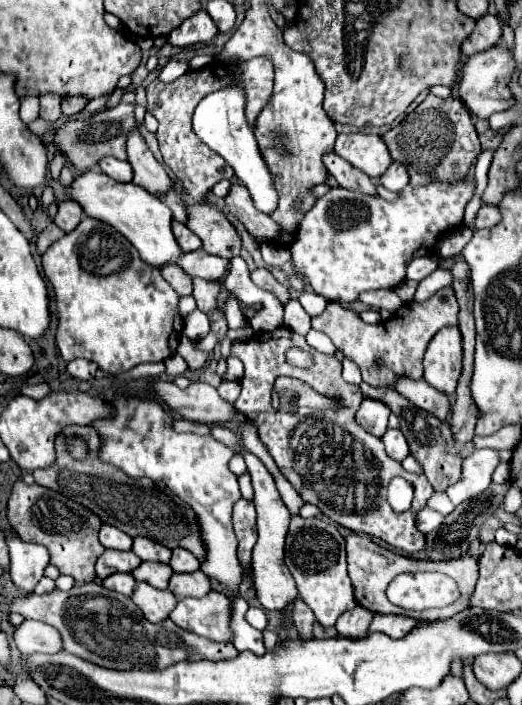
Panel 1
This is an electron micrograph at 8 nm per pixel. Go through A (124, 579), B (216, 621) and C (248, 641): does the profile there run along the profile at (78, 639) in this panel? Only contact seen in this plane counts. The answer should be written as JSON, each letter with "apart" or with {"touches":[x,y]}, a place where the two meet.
{"A":{"touches":[115,590]},"B":{"touches":[197,634]},"C":{"touches":[234,647]}}

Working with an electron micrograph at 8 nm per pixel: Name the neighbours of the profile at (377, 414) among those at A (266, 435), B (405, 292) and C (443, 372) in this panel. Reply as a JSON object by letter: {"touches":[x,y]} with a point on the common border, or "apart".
{"A":{"touches":[360,426]},"B":"apart","C":"apart"}

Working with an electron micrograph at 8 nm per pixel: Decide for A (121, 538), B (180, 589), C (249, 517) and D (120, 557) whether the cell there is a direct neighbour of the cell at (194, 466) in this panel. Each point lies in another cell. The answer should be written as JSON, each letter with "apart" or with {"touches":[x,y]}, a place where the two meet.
{"A":"apart","B":{"touches":[205,573]},"C":{"touches":[235,535]},"D":"apart"}

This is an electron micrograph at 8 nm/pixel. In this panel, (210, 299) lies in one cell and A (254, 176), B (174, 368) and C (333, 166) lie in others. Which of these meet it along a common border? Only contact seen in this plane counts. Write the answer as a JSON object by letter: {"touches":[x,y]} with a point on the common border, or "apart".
{"A":"apart","B":"apart","C":"apart"}

